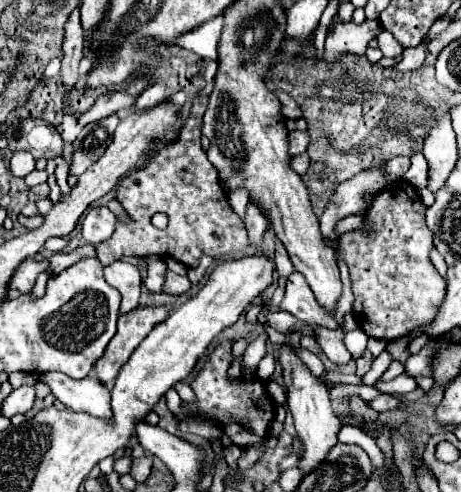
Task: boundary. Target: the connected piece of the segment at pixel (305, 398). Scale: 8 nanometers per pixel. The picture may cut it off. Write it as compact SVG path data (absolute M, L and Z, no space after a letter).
M290 345L278 347L278 361L282 365L282 377L284 377L286 395L288 395L288 409L294 417L296 433L302 443L302 455L300 455L298 469L302 473L310 473L312 469L316 469L316 465L320 465L320 461L324 461L330 449L338 443L338 431L342 429L342 423L330 407L330 393L326 385L320 383L308 371L308 367L300 361L300 357L296 357L296 351Z

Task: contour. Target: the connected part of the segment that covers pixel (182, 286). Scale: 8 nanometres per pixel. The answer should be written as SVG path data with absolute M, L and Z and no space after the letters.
M166 271L164 277L166 277L166 279L164 279L164 285L162 285L162 291L164 291L164 293L180 295L180 293L184 293L184 291L190 289L190 281L188 281L188 277L176 275L176 273L172 273L172 271Z

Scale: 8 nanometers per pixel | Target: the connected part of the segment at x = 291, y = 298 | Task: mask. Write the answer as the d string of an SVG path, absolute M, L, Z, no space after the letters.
M296 271L288 277L286 295L280 303L280 309L292 313L300 321L314 323L314 325L320 325L320 327L326 327L326 329L338 329L336 319L328 317L328 313L324 313L324 309L320 309L312 289L304 281L304 277Z

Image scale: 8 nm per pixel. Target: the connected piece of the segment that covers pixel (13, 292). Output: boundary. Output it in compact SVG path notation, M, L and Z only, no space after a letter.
M26 259L22 261L22 265L16 269L10 285L8 285L8 299L16 299L24 293L30 293L34 283L36 283L36 277L46 271L48 267L48 261L36 261L36 259Z

